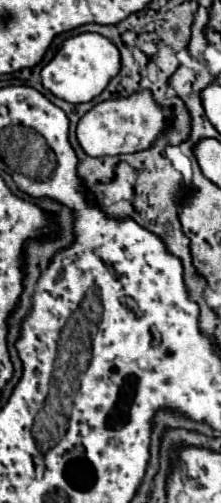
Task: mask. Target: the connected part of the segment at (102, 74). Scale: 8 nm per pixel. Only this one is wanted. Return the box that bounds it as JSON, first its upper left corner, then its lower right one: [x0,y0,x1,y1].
[41,33,121,105]

